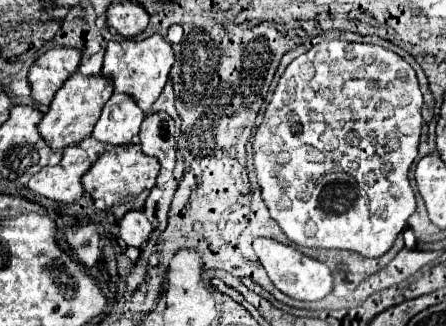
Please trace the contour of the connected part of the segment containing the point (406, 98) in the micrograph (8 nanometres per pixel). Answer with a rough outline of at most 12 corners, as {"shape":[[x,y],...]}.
{"shape":[[322,40],[254,136],[298,246],[380,258],[416,210],[424,100]]}

